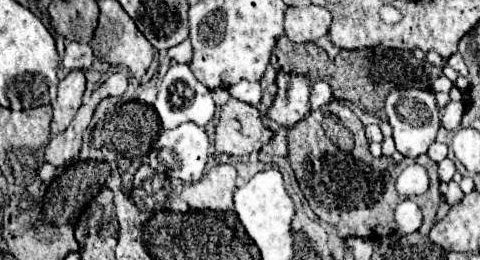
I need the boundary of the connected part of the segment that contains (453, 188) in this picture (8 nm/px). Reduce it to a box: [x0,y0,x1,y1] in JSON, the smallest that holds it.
[446,181,464,205]

